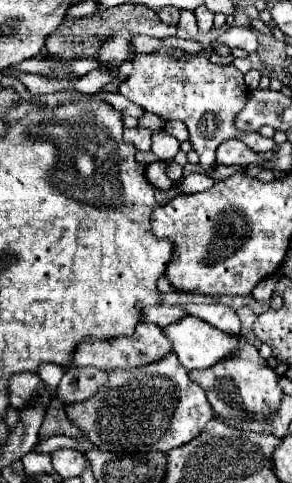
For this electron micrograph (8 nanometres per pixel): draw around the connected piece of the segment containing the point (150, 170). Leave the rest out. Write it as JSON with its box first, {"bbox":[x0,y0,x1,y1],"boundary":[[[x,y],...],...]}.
{"bbox":[147,160,173,190],"boundary":[[[157,160],[157,162],[153,162],[153,164],[147,166],[147,180],[149,180],[155,188],[161,188],[161,190],[171,188],[171,184],[173,184],[173,182],[169,180],[169,176],[167,176],[167,164],[161,162],[161,160]]]}

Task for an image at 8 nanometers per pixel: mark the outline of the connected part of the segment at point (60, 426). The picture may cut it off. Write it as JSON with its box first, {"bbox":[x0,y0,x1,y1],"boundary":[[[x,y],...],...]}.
{"bbox":[39,400,85,440],"boundary":[[[51,400],[47,412],[45,412],[45,420],[41,424],[39,430],[39,438],[47,440],[49,436],[55,434],[65,434],[65,436],[73,436],[73,438],[85,438],[85,432],[81,428],[77,428],[65,414],[65,404],[61,400]]]}

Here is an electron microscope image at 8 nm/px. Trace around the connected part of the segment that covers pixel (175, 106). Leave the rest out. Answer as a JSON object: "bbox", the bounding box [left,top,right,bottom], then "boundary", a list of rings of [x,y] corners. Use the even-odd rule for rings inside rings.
{"bbox":[119,54,275,170],"boundary":[[[137,54],[133,58],[133,74],[119,86],[119,94],[123,94],[127,100],[139,104],[145,112],[153,112],[165,120],[181,120],[189,130],[189,142],[191,142],[193,150],[199,154],[199,166],[203,170],[211,170],[215,166],[215,150],[221,142],[225,142],[229,138],[243,140],[257,154],[265,154],[265,152],[273,150],[273,146],[275,146],[273,138],[265,138],[259,132],[237,130],[235,118],[249,100],[249,90],[245,86],[243,74],[231,64],[229,66],[213,64],[203,54],[185,56],[185,58],[173,58],[169,54]]]}

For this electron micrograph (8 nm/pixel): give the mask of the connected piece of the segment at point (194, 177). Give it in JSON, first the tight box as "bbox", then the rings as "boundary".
{"bbox":[179,173,213,194],"boundary":[[[192,173],[189,174],[189,176],[185,176],[179,184],[181,184],[183,193],[193,194],[211,188],[211,186],[213,186],[213,178],[207,176],[207,174]]]}

